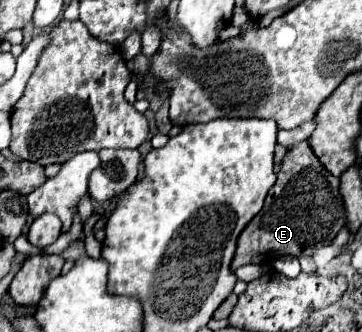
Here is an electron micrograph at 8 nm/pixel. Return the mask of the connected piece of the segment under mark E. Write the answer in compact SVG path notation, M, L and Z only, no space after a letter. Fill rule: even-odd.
M303 140L289 148L281 162L277 182L267 194L263 210L239 236L231 270L237 270L245 264L263 266L281 256L311 256L321 246L331 244L343 226L345 208L339 196L339 178L325 170L307 140Z

